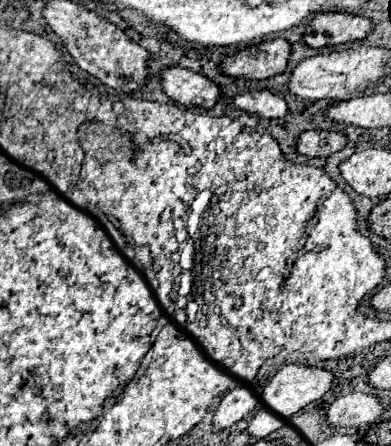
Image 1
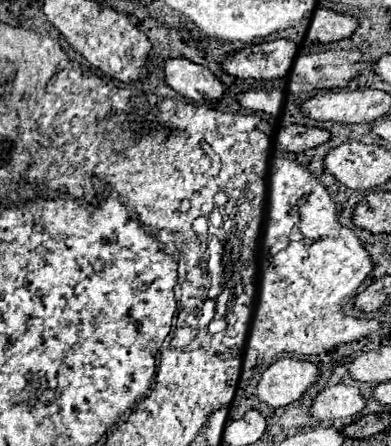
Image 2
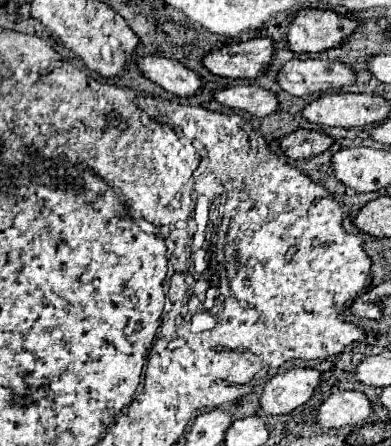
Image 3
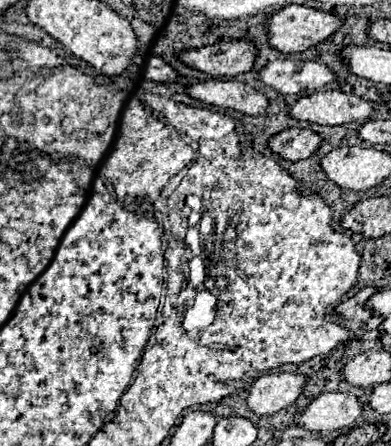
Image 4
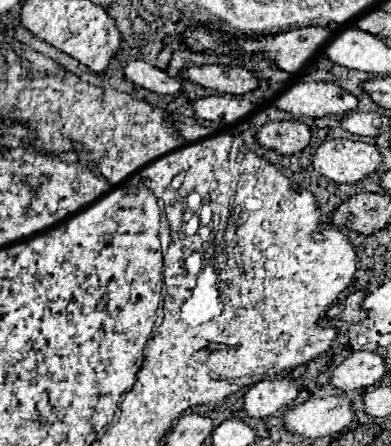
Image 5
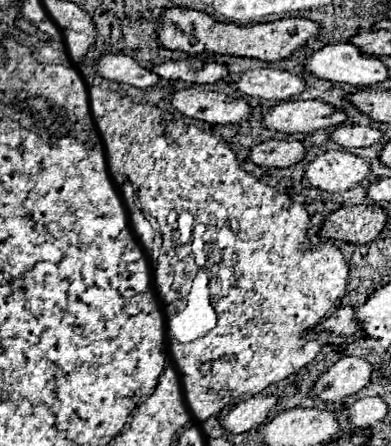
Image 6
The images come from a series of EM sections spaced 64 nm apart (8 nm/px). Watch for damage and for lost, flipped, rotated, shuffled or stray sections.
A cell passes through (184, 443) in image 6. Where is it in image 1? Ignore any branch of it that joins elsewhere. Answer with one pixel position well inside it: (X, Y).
(240, 403)

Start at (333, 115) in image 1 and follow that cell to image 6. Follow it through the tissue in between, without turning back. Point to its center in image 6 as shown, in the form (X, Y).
(295, 117)

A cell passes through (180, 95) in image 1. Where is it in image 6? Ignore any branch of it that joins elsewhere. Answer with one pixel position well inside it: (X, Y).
(124, 69)

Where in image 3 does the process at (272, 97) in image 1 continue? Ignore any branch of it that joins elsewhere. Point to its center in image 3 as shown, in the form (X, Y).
(259, 102)

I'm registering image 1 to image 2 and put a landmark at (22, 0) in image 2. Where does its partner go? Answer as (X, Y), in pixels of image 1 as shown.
(14, 3)

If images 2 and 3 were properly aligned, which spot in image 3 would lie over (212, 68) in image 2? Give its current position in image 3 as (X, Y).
(203, 66)

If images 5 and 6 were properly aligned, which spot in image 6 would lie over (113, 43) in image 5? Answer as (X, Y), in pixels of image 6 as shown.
(99, 41)

